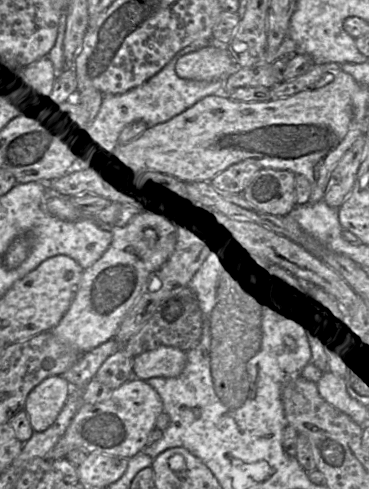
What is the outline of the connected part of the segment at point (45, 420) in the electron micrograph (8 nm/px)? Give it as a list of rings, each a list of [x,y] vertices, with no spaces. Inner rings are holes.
[[[50,376],[30,392],[24,410],[34,432],[43,432],[55,422],[68,399],[69,387],[61,376]]]

